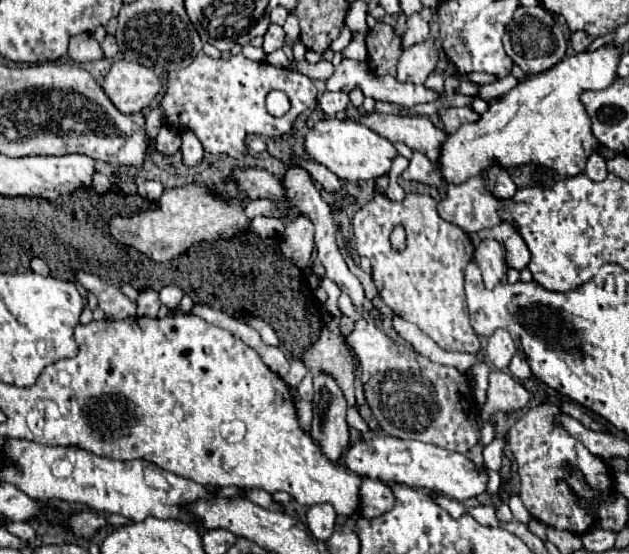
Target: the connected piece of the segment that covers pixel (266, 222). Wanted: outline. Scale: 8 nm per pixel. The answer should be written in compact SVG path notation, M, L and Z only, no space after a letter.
M254 217L250 221L249 230L260 237L272 237L284 231L284 223L274 217Z

